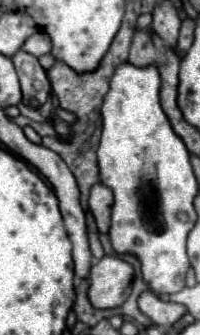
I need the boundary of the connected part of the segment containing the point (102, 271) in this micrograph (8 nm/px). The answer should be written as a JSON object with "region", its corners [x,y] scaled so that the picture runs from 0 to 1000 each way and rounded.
{"region":[[[525,761],[445,809],[435,887],[475,922],[565,922],[625,904],[655,875],[665,797],[595,767]]]}

